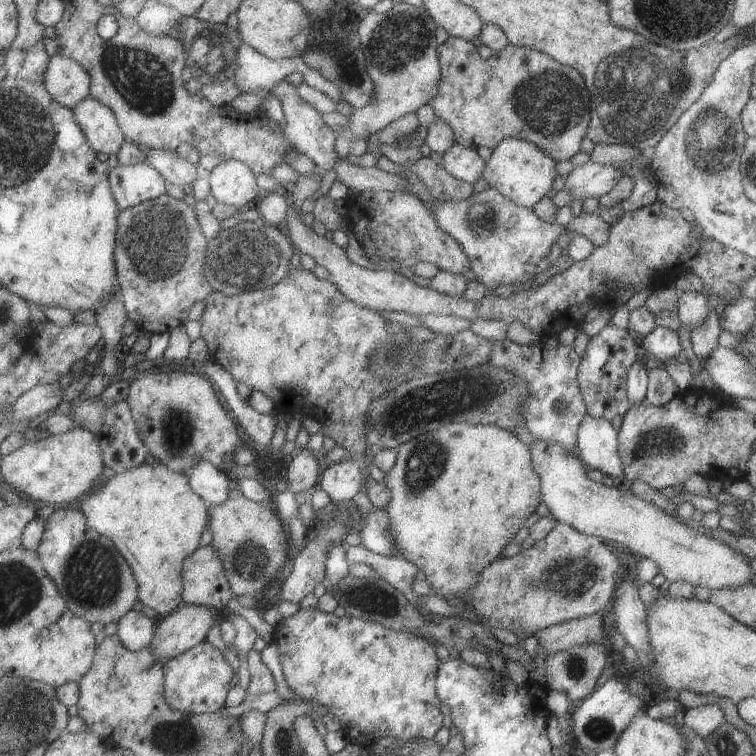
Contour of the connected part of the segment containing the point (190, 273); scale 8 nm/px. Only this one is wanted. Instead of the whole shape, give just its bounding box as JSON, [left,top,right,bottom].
[114,193,213,335]

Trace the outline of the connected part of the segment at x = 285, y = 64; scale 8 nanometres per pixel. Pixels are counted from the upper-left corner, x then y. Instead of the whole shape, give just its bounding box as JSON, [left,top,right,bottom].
[233,41,309,94]

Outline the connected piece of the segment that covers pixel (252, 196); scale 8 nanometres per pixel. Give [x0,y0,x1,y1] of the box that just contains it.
[209,159,260,208]

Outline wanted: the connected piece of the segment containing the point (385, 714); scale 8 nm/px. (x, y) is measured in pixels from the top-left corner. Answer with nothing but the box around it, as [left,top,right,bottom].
[273,607,444,747]

